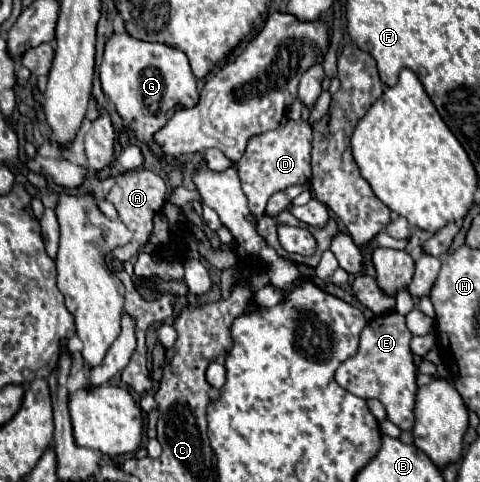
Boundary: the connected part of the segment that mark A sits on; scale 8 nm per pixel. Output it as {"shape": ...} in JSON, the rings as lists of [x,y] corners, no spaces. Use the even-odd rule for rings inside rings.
{"shape":[[[138,168],[138,170],[132,170],[132,172],[126,172],[122,176],[116,178],[116,184],[112,186],[112,190],[108,192],[106,200],[110,204],[114,204],[116,212],[118,212],[118,220],[122,220],[128,230],[132,232],[132,240],[126,244],[126,246],[118,246],[118,250],[112,250],[112,252],[106,256],[105,260],[109,268],[112,268],[112,259],[115,258],[124,262],[124,260],[130,260],[134,255],[137,255],[142,246],[148,242],[150,234],[152,234],[152,218],[154,214],[164,206],[166,202],[166,196],[168,196],[168,190],[166,190],[166,184],[160,176],[156,176],[154,172],[150,170],[144,170],[144,168]]]}

